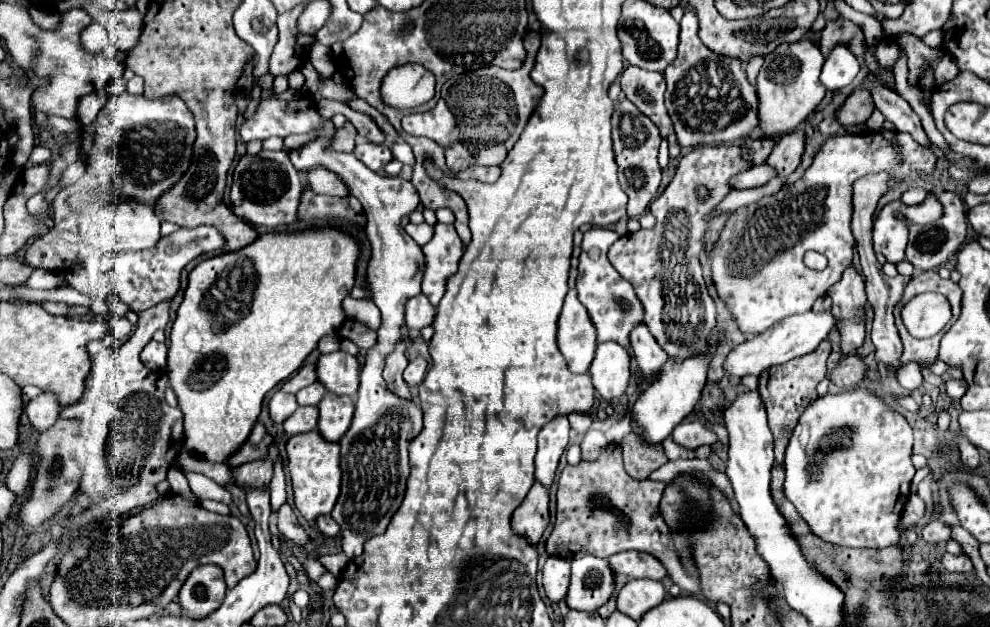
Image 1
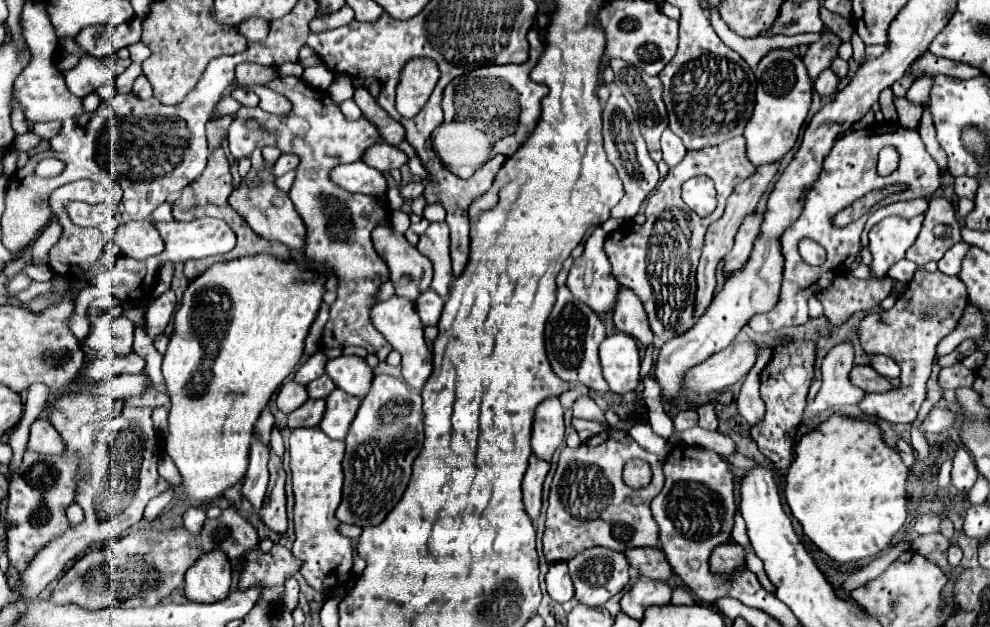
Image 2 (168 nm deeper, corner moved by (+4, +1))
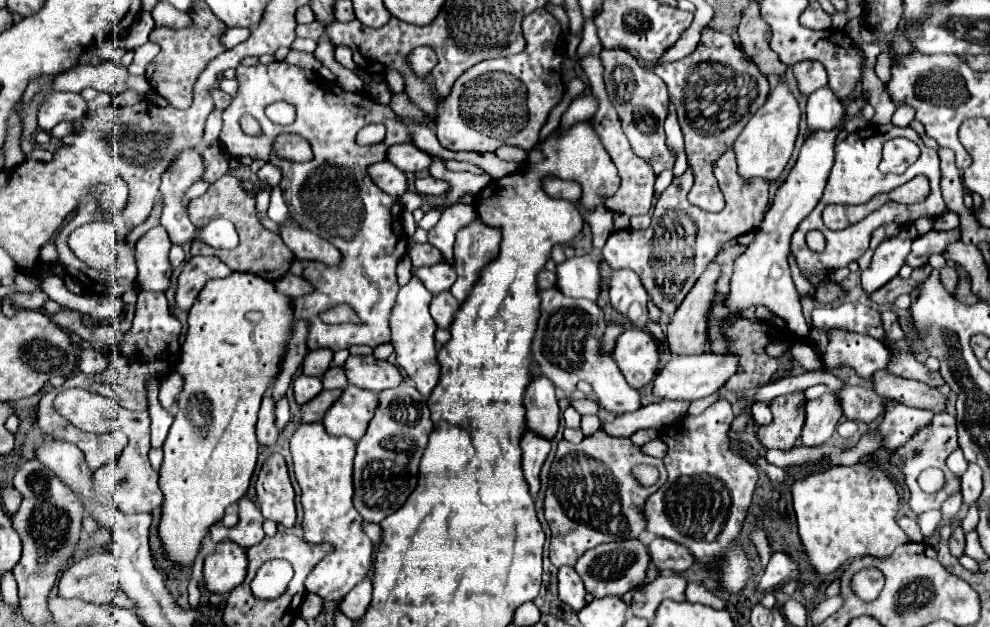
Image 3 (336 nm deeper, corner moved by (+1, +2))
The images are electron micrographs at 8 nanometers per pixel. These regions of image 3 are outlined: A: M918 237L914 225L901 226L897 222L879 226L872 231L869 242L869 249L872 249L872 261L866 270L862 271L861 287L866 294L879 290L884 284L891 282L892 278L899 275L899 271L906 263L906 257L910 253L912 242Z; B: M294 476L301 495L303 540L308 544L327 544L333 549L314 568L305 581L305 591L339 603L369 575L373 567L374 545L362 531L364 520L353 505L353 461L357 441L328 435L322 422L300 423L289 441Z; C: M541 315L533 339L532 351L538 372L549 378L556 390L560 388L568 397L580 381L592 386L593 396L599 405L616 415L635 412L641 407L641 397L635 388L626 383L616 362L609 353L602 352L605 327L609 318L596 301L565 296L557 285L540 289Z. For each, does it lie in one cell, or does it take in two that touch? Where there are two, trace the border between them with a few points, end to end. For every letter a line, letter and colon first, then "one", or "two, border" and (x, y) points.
A: two, border (902, 226), (895, 234), (886, 237), (872, 250)
B: one
C: one

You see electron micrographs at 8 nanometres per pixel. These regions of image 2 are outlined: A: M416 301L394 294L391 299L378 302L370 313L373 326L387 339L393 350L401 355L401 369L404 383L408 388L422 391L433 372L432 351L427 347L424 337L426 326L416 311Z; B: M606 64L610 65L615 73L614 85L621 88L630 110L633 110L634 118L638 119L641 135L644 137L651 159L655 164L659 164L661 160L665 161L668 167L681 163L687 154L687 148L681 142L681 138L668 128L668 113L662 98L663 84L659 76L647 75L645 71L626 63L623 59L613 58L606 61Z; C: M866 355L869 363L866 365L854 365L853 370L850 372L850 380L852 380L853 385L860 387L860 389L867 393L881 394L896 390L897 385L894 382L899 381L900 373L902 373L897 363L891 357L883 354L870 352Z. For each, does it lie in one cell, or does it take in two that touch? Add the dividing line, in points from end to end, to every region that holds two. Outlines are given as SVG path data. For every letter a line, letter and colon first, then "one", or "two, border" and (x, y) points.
A: one
B: two, border (667, 128), (659, 137), (662, 159)
C: two, border (867, 364), (880, 373), (893, 382)

